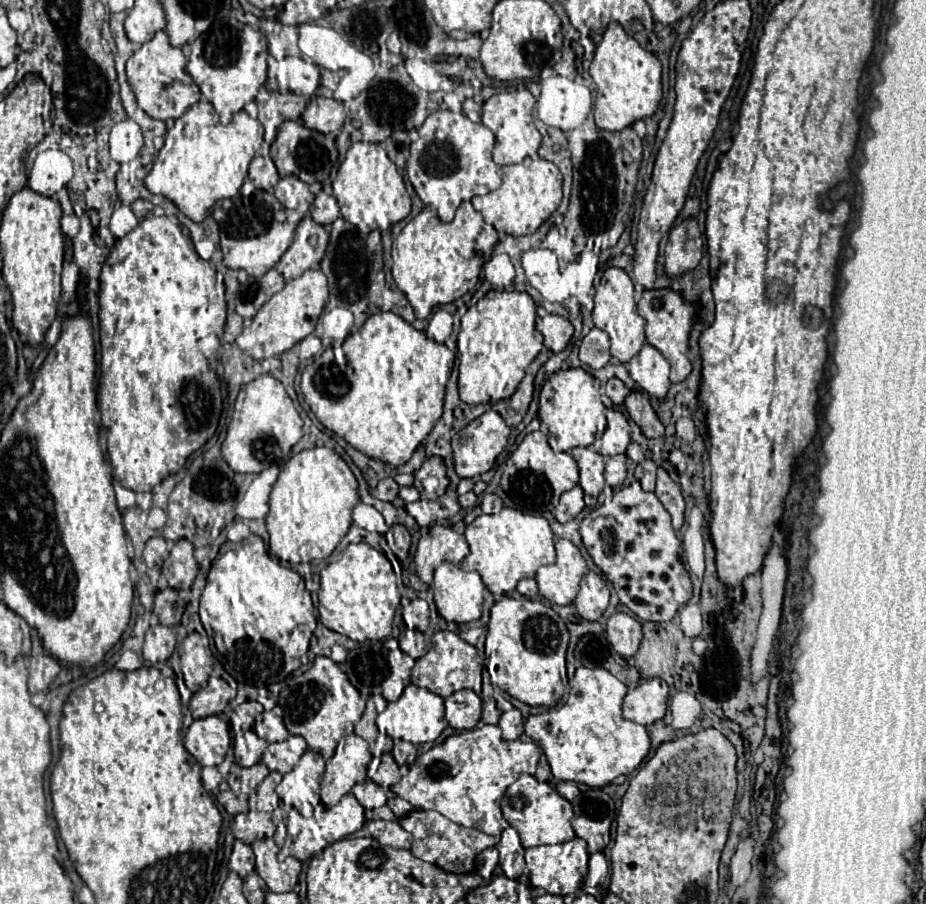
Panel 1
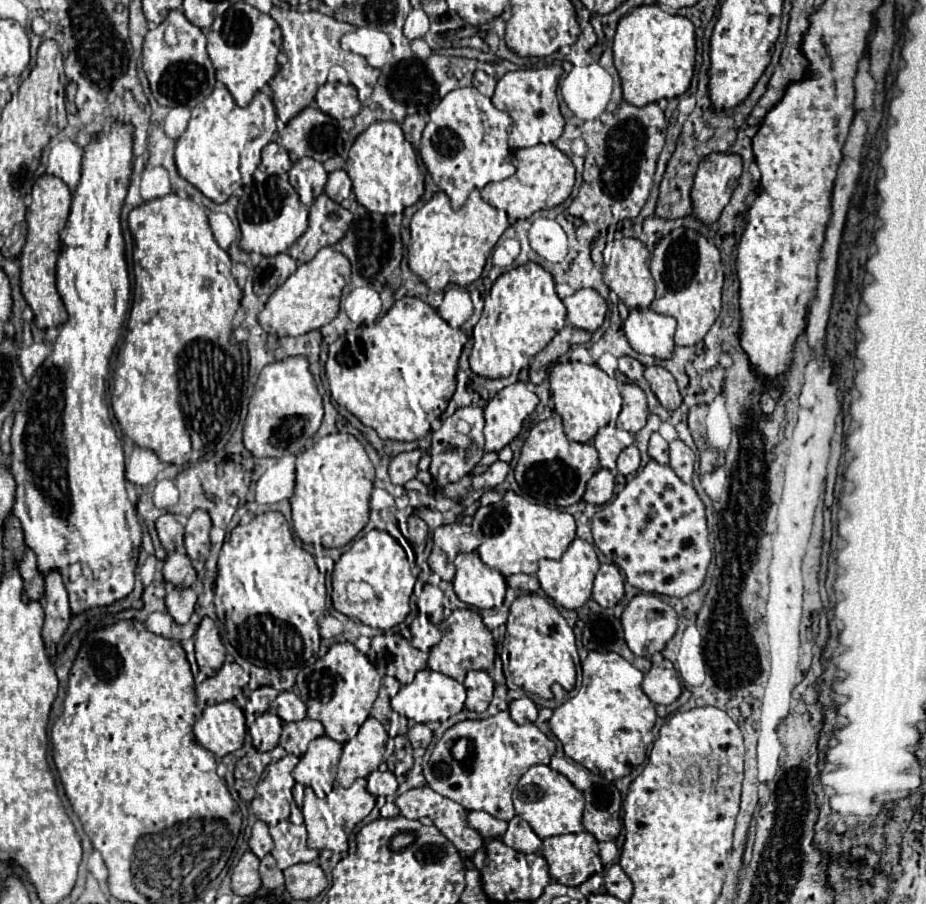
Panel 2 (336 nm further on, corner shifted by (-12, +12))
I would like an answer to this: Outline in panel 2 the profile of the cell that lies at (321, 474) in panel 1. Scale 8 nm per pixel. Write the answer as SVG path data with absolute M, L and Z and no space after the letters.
M328 434L296 458L296 490L290 498L294 532L304 544L314 544L324 534L332 536L332 546L342 548L366 526L370 514L370 492L374 466L364 446L350 434Z

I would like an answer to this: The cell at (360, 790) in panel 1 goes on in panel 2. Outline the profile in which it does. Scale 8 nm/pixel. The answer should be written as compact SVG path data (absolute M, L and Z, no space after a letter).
M372 772L368 776L368 792L372 796L392 796L398 788L398 782L396 782L396 776L392 772Z

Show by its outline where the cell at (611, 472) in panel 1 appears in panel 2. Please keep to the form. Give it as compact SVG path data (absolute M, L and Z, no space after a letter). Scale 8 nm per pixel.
M628 446L628 450L620 452L618 458L618 474L634 474L640 466L640 452L636 446Z

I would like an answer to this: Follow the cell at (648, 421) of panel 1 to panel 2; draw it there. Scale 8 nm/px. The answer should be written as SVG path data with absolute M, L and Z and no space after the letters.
M648 366L644 370L644 378L650 382L652 392L660 400L660 404L668 410L676 410L682 404L682 396L678 392L674 376L662 366Z

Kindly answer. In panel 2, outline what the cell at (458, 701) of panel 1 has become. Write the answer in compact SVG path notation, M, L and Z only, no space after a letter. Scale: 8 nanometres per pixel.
M472 670L466 674L464 686L468 690L466 708L474 712L484 712L492 700L492 690L494 690L492 678L484 670Z

